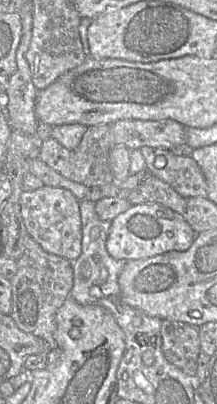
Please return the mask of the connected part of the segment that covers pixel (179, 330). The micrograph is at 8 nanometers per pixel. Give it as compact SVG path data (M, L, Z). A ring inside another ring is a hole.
M162 320L160 334L165 358L191 378L196 376L200 349L199 327L176 320Z

